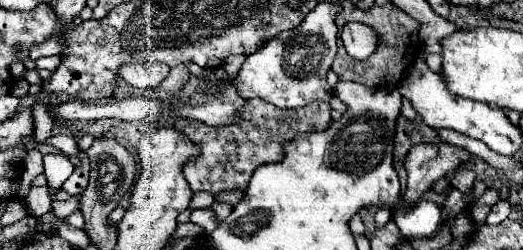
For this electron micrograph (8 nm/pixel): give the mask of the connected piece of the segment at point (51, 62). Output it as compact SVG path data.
M53 55L49 57L42 57L41 60L36 60L37 69L47 69L54 72L61 63L60 55Z

